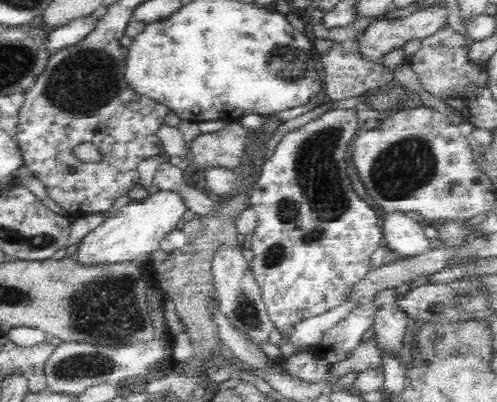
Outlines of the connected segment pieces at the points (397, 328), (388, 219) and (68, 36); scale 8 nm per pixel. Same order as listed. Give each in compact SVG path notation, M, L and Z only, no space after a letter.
M385 289L374 295L373 336L381 352L390 352L394 356L403 346L406 334L407 314L397 305L398 295L394 289Z
M402 212L386 213L382 218L383 244L390 254L410 258L432 250L424 234L424 224L416 223Z
M92 14L74 18L62 26L51 29L50 36L48 36L47 50L50 55L62 48L68 48L72 44L77 44L96 26L96 20Z

